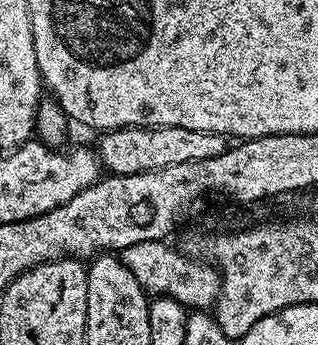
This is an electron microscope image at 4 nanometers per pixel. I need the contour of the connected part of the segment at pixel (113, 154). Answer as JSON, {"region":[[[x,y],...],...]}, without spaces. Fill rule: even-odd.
{"region":[[[180,126],[167,128],[112,128],[101,133],[96,151],[103,169],[116,176],[144,174],[160,170],[164,166],[176,166],[179,162],[200,162],[204,158],[216,158],[228,147],[227,137],[204,130],[184,130]]]}

